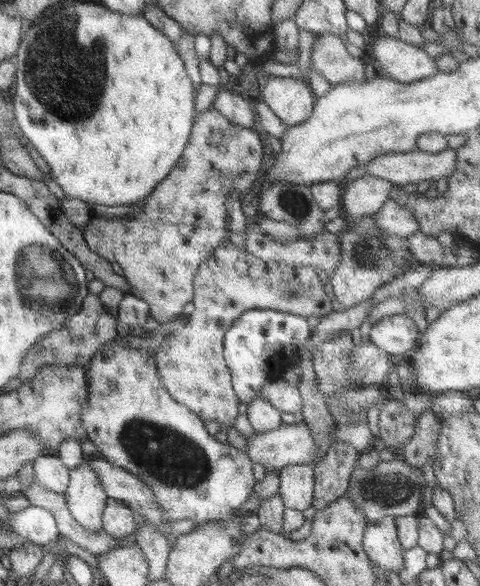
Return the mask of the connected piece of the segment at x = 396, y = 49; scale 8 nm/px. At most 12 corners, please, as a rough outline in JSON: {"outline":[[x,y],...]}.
{"outline":[[379,37],[366,57],[377,73],[413,83],[438,72],[419,46]]}

